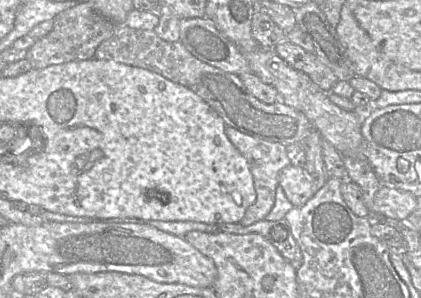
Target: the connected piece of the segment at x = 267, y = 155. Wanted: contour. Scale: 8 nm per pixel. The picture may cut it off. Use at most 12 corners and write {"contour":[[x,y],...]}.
{"contour":[[226,126],[246,158],[255,202],[240,221],[264,220],[275,203],[281,170],[291,162],[286,146]]}

